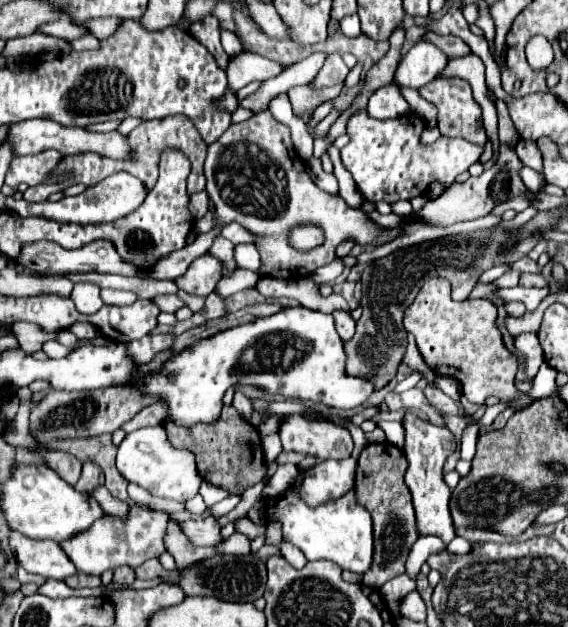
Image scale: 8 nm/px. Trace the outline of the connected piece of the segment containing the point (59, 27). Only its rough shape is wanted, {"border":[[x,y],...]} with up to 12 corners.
{"border":[[64,18],[44,24],[40,32],[76,40],[92,34],[88,28]]}

